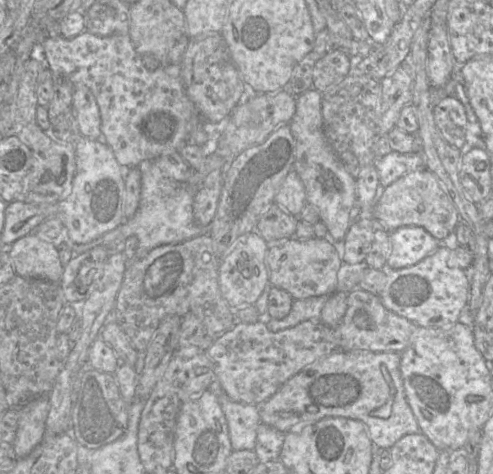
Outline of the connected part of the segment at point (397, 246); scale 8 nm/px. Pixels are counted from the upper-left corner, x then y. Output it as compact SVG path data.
M403 226L390 232L389 270L411 267L436 251L444 243L420 226Z

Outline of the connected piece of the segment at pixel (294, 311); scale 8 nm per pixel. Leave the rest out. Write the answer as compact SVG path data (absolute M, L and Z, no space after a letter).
M315 296L306 299L295 299L290 313L283 319L265 319L268 329L278 332L298 325L305 321L320 321L321 311L328 299L328 296Z

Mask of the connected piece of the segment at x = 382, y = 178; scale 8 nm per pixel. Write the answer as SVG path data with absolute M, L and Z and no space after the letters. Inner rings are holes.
M392 150L389 154L376 158L374 166L382 188L388 187L400 177L426 168L424 157L420 151L400 153Z

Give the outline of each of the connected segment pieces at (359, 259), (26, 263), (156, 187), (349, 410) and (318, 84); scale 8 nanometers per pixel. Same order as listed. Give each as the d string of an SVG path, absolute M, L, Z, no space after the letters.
M357 218L349 226L343 242L333 241L343 263L356 265L363 264L374 239L377 226L376 219Z
M30 233L12 243L8 254L17 275L60 283L64 266L60 262L57 247L52 243Z
M144 160L138 166L141 173L140 204L136 215L114 230L93 240L93 248L104 246L109 252L123 253L125 240L136 236L138 247L133 259L142 259L160 245L177 244L201 234L208 234L207 227L199 225L193 214L193 192L184 184L167 177L152 160Z
M337 350L306 367L285 382L275 394L259 405L260 420L283 433L324 418L344 417L361 421L373 445L390 449L403 436L420 432L417 419L405 395L401 374L401 353L366 350Z
M335 49L329 52L313 66L313 88L324 93L348 76L351 68L352 59L345 50Z

